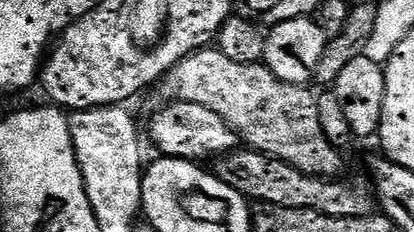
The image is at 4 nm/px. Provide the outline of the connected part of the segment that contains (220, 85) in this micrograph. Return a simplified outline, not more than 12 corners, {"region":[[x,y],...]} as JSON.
{"region":[[218,49],[168,72],[251,150],[341,174],[317,96]]}

